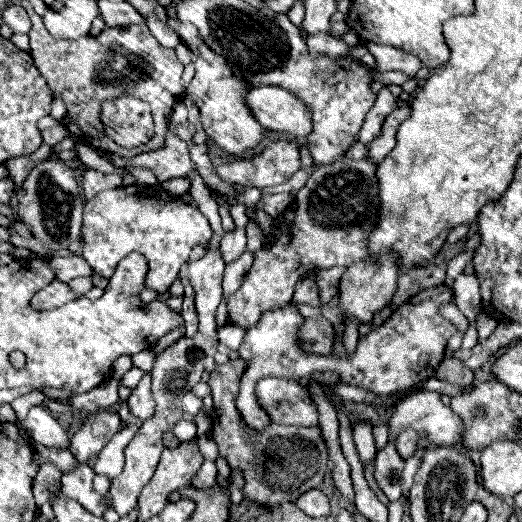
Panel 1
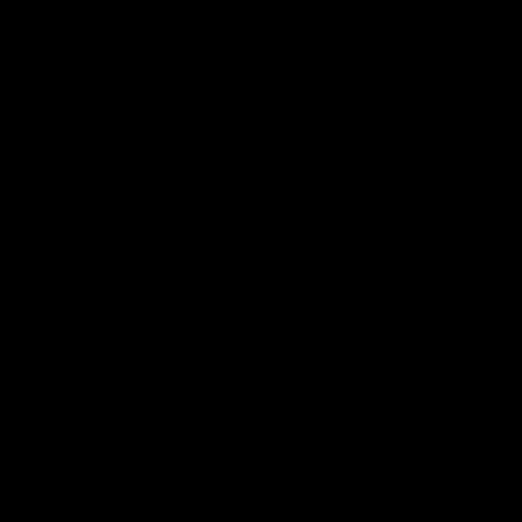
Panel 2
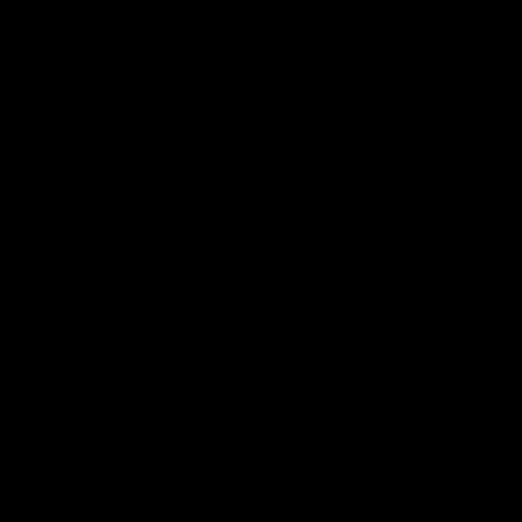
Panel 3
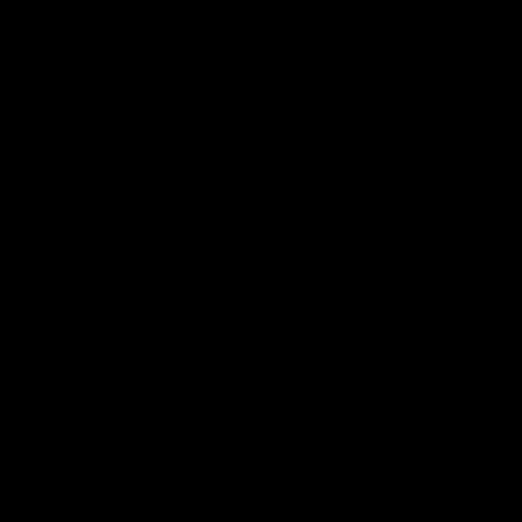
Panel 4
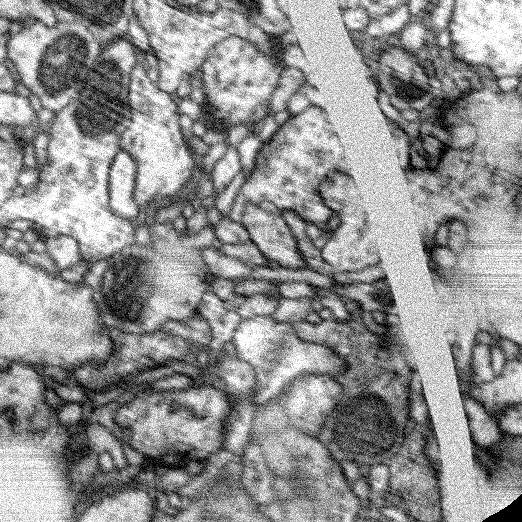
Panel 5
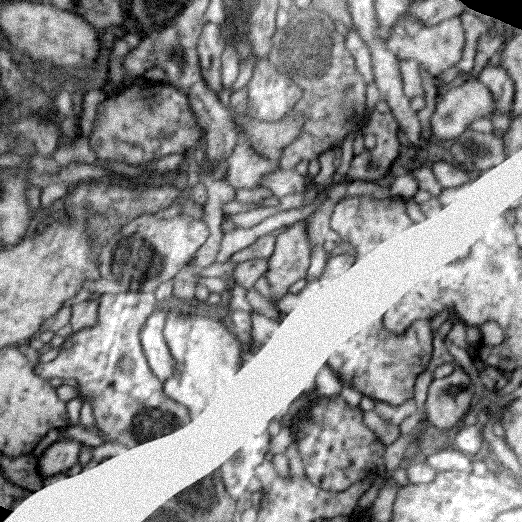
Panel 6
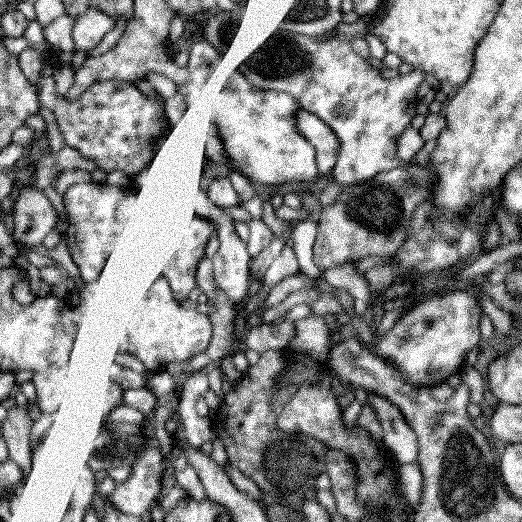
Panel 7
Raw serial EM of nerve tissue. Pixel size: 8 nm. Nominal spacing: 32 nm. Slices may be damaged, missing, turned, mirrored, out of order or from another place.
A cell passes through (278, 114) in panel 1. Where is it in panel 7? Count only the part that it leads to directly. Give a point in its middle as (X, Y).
(327, 147)

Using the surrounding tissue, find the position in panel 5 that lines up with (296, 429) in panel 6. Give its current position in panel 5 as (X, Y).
(205, 115)

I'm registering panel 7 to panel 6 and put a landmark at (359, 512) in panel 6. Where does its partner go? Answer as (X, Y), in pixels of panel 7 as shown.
(65, 72)

